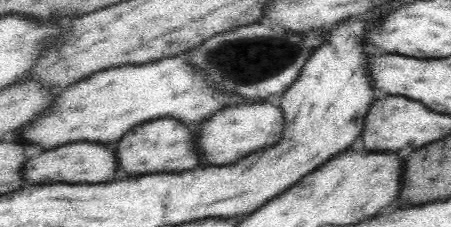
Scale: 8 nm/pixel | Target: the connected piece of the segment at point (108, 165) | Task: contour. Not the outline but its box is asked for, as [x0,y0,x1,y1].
[24,142,118,185]

